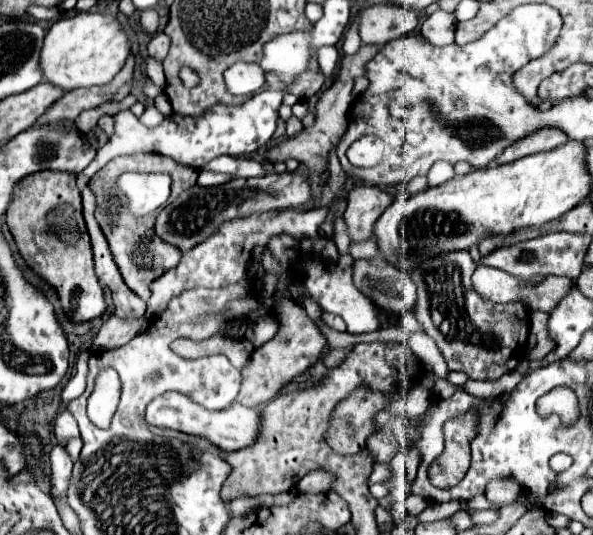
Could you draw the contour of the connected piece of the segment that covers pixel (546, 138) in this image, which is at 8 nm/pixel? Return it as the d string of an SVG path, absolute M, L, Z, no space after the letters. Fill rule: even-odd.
M550 127L536 129L534 133L522 137L522 141L514 141L514 145L506 147L504 153L496 159L496 163L510 163L510 161L516 161L516 159L532 155L532 153L550 151L554 147L560 147L566 141L568 141L568 137L560 129L550 129Z

